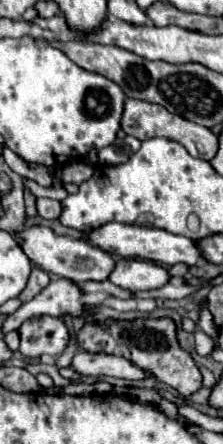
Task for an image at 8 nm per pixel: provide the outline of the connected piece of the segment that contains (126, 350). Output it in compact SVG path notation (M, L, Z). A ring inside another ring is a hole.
M170 317L160 319L134 319L134 321L114 321L106 319L104 323L84 323L80 329L80 343L82 351L90 353L108 353L116 357L124 357L132 361L142 371L150 373L158 381L178 389L184 397L190 397L194 391L200 389L202 373L194 363L192 355L184 351L176 337L176 325Z

